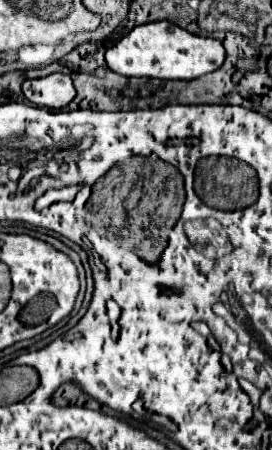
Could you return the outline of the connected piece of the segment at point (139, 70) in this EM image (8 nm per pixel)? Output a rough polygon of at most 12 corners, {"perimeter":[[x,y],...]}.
{"perimeter":[[158,20],[106,50],[122,76],[194,80],[222,66],[220,40]]}

